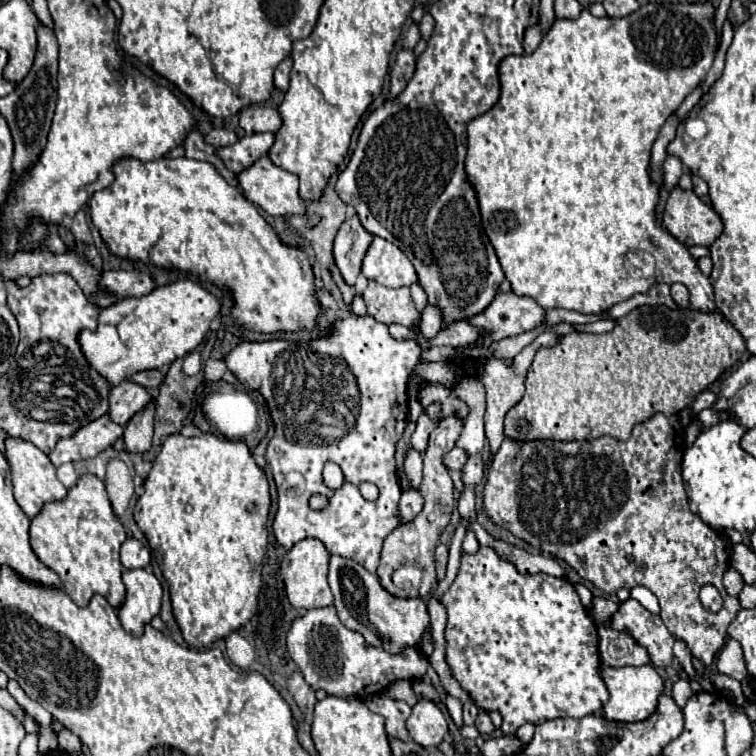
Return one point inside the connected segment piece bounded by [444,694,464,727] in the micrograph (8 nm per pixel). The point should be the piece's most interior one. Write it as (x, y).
(454, 707)

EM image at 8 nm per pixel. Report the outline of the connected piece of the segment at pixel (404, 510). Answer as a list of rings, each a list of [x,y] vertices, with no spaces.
[[[403,492],[401,500],[399,500],[399,522],[407,524],[411,522],[423,508],[423,498],[419,496],[419,492]]]

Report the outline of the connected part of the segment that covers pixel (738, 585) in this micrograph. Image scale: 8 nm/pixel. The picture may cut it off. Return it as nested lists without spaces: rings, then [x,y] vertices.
[[[729,568],[725,572],[725,576],[723,576],[723,586],[725,586],[725,590],[727,590],[729,596],[737,596],[745,584],[743,584],[743,578],[739,576],[739,572],[735,572],[733,568]]]

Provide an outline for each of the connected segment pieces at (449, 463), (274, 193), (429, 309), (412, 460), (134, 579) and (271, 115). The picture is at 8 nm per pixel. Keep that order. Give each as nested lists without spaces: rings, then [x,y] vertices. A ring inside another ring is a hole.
[[[453,448],[443,456],[443,466],[449,470],[459,470],[463,466],[463,460],[467,460],[467,454],[459,452],[459,448]]]
[[[267,156],[263,160],[257,160],[251,168],[239,174],[239,186],[247,200],[261,206],[271,216],[303,216],[305,214],[305,200],[297,194],[297,188],[299,188],[297,176],[275,166]]]
[[[427,304],[421,318],[421,334],[423,336],[435,336],[443,326],[443,310],[435,304]]]
[[[409,450],[405,454],[403,470],[407,472],[407,476],[411,480],[411,488],[417,488],[417,484],[421,480],[421,472],[423,472],[423,458],[421,458],[421,454],[415,452],[415,450]]]
[[[123,570],[123,584],[127,598],[119,608],[119,620],[127,634],[139,638],[143,636],[145,624],[159,616],[163,588],[155,574],[147,570]]]
[[[247,106],[241,110],[241,128],[247,134],[253,132],[277,132],[283,124],[281,114],[277,108],[269,106]]]

